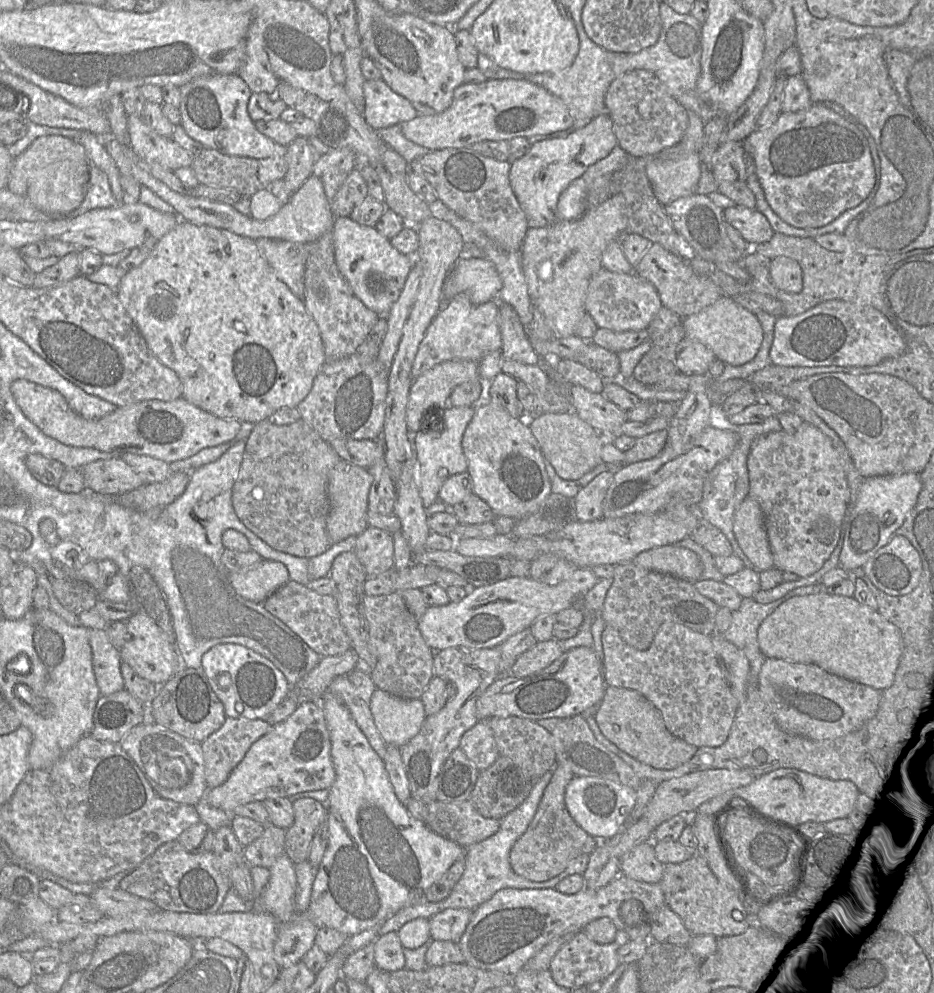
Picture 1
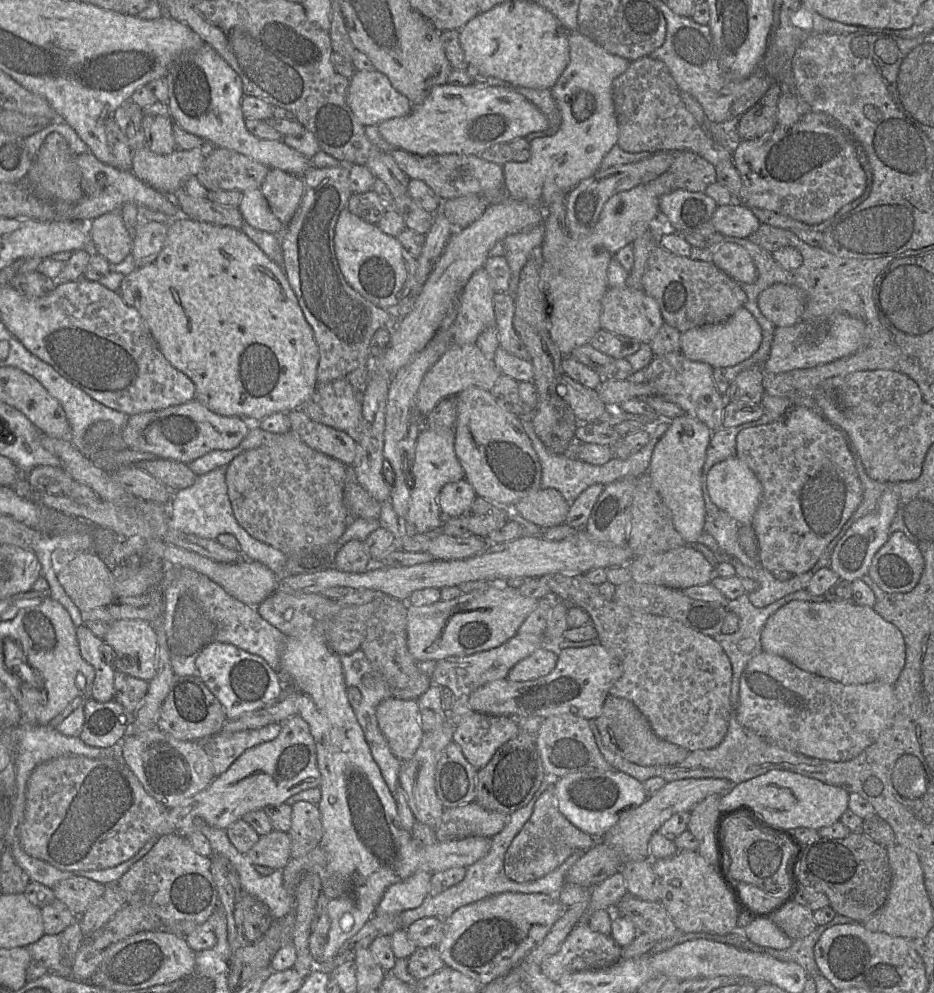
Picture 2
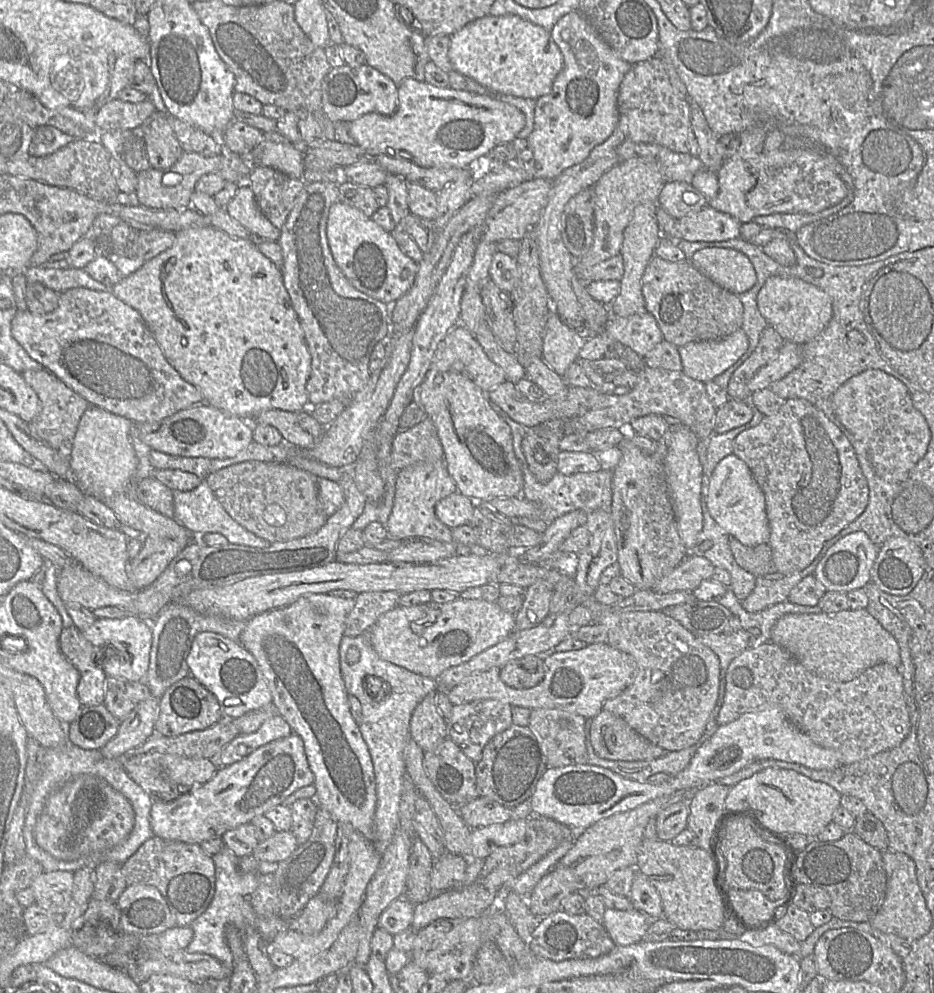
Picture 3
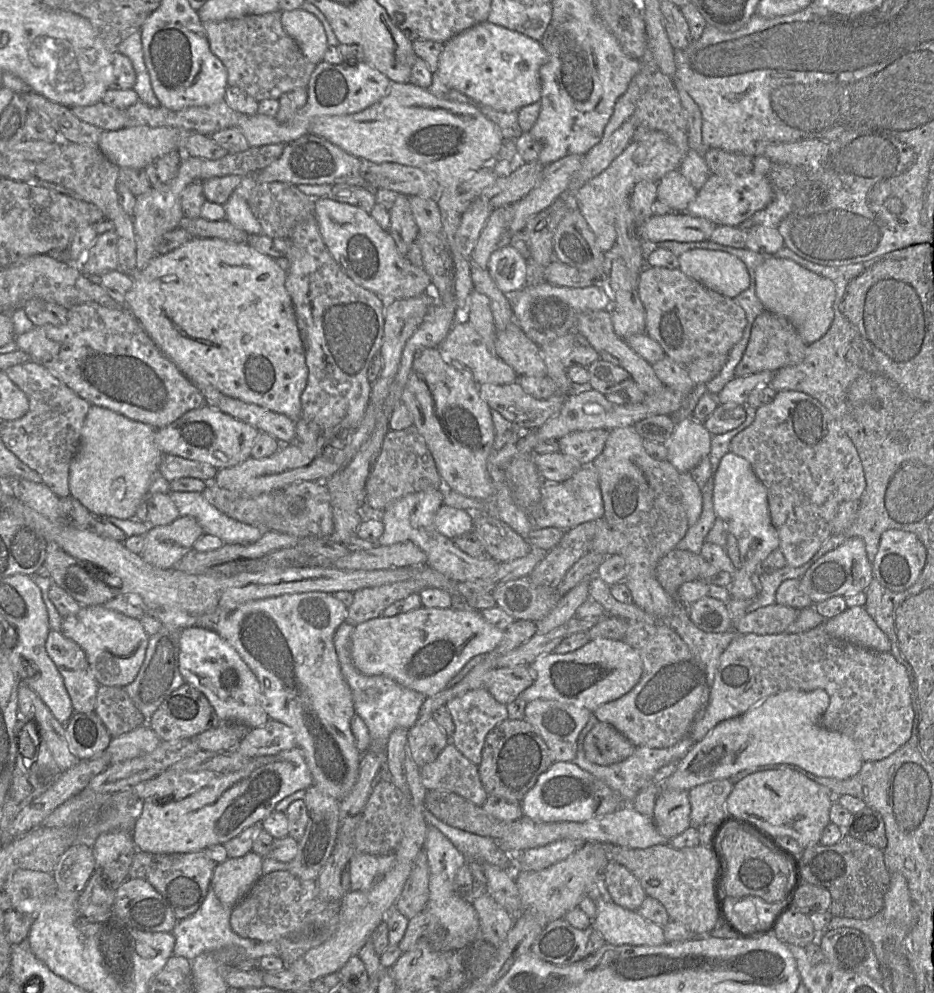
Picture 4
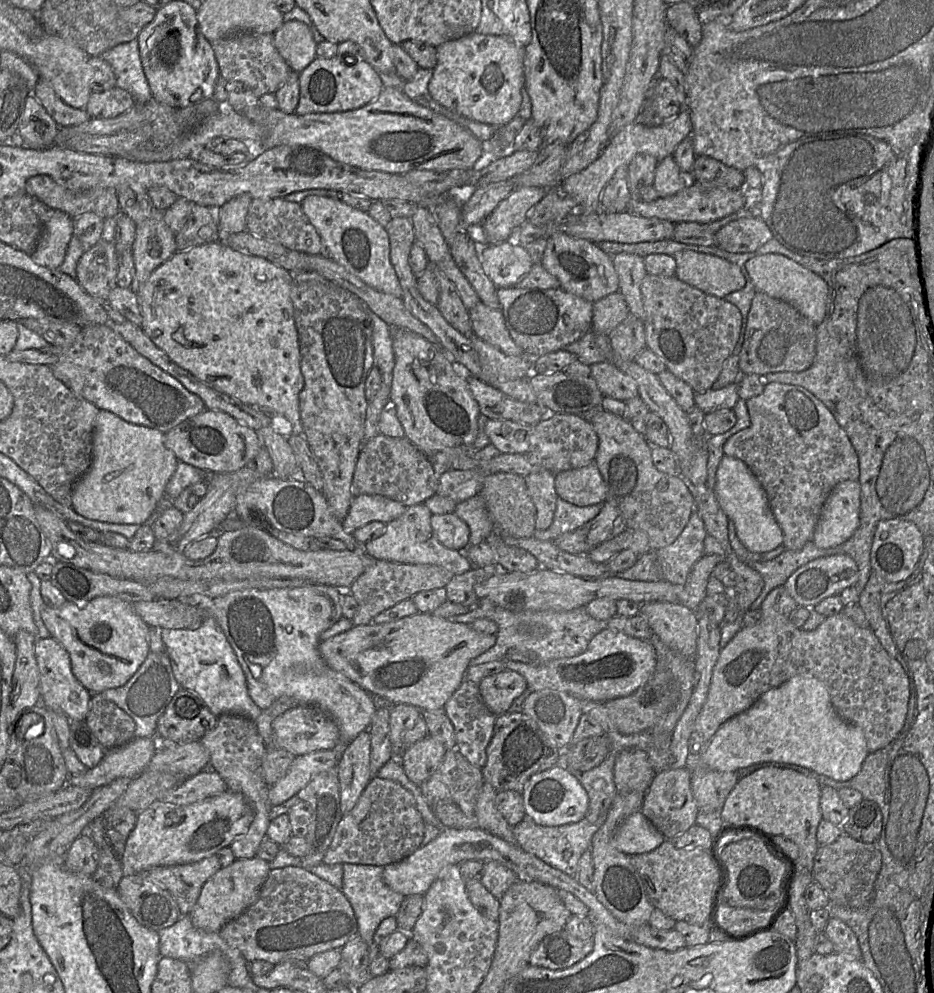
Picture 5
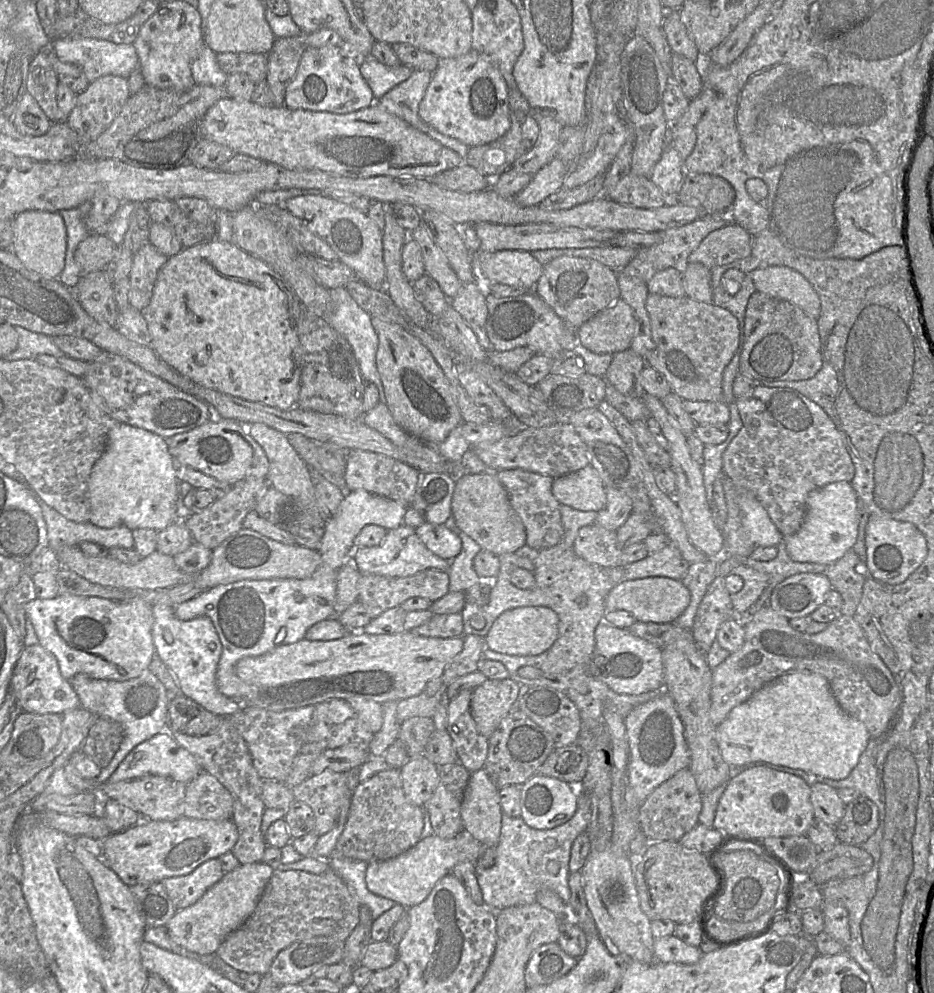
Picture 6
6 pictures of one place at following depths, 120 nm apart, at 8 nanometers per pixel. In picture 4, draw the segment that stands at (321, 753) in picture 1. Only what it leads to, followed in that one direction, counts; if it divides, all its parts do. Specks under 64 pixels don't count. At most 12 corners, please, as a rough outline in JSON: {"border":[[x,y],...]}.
{"border":[[298,746],[141,803],[132,840],[204,851],[312,785]]}

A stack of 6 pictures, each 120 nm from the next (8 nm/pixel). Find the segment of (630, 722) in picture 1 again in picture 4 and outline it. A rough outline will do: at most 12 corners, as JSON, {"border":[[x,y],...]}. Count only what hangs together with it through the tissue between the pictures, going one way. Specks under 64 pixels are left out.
{"border":[[598,722],[584,739],[586,758],[607,766],[636,746]]}

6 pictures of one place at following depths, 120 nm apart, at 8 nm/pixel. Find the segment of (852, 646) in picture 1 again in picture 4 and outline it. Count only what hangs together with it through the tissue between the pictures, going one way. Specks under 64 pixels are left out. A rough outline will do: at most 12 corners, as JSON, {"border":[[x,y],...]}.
{"border":[[864,606],[824,622],[832,637],[890,652],[887,635]]}

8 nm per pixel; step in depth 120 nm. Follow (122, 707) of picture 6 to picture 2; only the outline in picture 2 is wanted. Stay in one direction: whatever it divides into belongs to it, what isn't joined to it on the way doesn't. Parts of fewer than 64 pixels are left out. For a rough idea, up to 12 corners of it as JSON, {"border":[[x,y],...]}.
{"border":[[177,567],[162,617],[175,676],[214,642],[276,671],[286,636],[256,607]]}

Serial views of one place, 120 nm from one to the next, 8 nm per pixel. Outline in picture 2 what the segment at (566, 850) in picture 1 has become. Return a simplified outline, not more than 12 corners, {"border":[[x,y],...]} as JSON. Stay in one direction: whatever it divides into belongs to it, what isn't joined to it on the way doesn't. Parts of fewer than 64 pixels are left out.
{"border":[[553,781],[508,847],[505,875],[539,879],[597,838],[559,811]]}

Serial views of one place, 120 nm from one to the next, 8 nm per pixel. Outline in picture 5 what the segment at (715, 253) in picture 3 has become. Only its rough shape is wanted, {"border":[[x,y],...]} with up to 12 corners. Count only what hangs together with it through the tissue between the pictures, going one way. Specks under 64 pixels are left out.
{"border":[[695,251],[673,257],[678,279],[724,298],[746,284],[739,267]]}

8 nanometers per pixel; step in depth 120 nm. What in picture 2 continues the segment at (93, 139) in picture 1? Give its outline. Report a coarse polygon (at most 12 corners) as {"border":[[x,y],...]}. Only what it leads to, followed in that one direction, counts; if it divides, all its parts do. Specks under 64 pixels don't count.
{"border":[[121,209],[87,224],[92,251],[109,264],[132,249]]}

